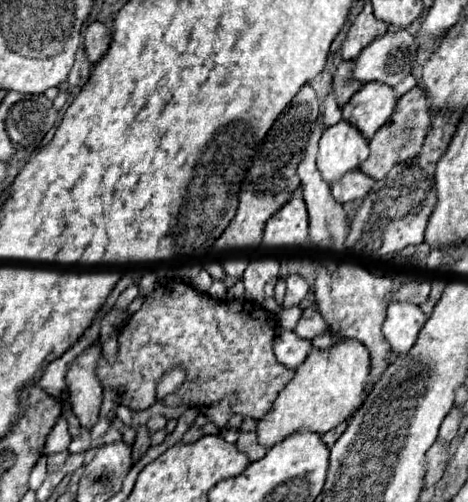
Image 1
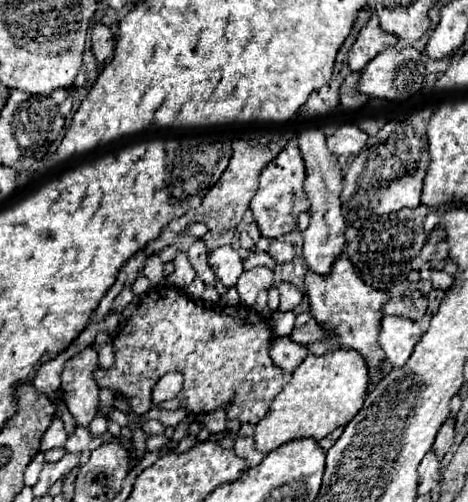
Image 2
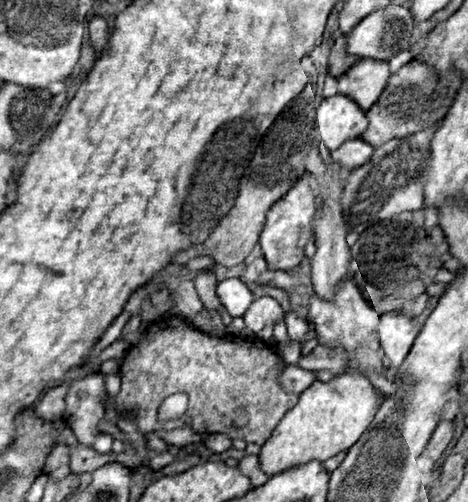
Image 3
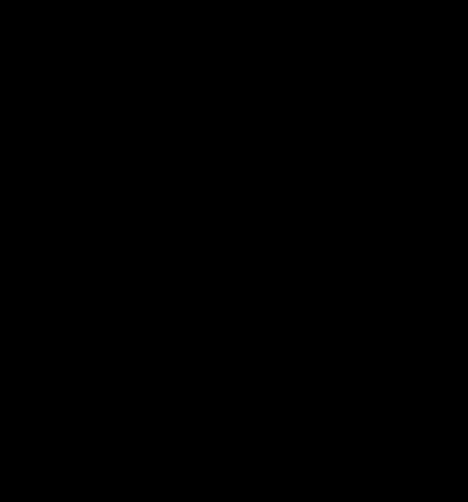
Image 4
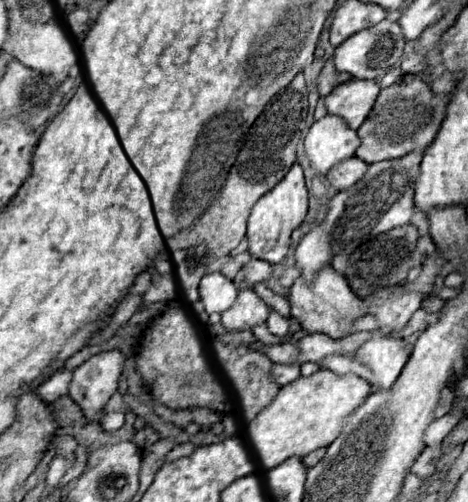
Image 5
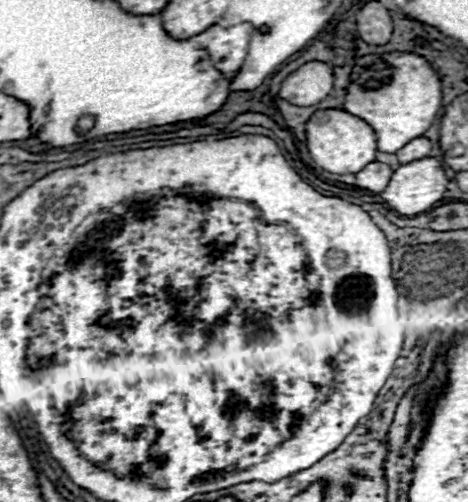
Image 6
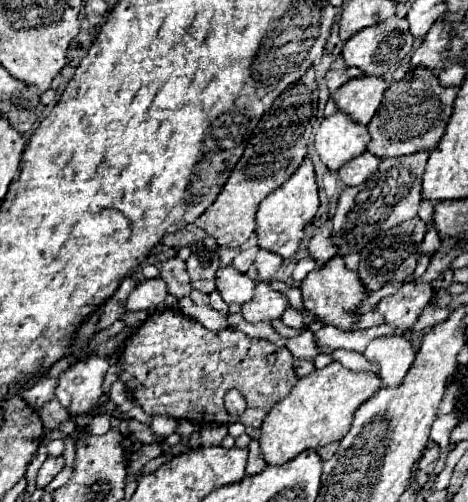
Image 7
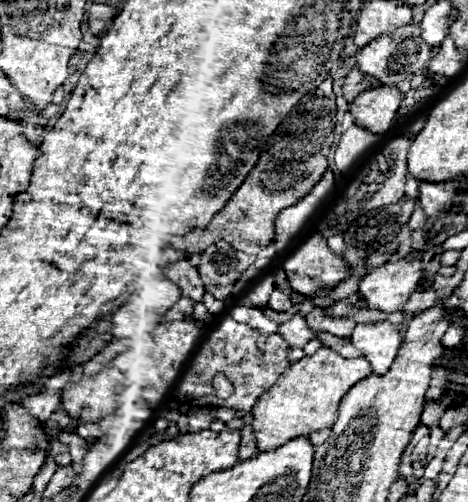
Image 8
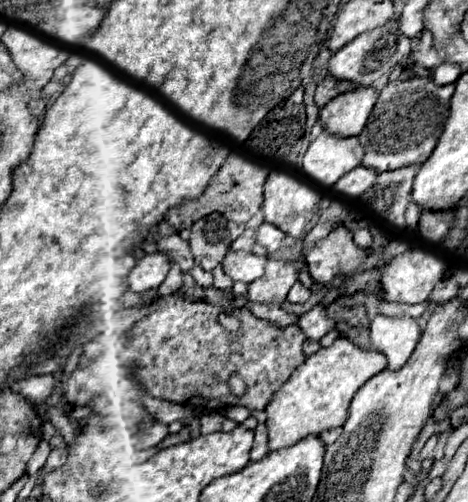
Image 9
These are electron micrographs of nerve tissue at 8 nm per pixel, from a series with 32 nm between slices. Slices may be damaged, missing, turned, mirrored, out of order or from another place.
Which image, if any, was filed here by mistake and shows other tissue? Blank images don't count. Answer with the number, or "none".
6

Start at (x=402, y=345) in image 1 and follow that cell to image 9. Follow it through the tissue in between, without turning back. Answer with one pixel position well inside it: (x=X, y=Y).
(x=397, y=338)

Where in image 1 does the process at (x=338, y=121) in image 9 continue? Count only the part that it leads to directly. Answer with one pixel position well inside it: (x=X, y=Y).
(x=375, y=103)

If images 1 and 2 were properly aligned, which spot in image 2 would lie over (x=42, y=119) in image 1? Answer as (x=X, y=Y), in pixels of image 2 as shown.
(x=50, y=123)

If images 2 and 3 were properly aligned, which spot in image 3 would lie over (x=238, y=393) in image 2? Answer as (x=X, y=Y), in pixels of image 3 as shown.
(x=244, y=415)

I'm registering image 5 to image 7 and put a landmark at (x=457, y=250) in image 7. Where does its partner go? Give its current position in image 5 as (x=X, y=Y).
(x=450, y=254)

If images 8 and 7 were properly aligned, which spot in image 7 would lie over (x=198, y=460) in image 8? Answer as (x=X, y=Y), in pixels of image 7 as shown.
(x=208, y=474)

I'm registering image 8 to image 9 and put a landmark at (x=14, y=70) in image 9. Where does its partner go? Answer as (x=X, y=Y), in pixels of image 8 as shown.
(x=11, y=92)

